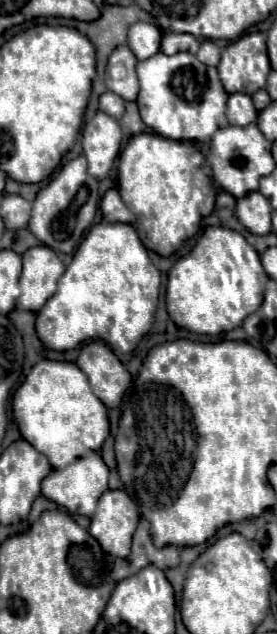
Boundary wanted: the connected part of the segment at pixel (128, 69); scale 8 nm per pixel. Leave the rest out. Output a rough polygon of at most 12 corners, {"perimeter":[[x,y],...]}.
{"perimeter":[[127,45],[107,63],[105,85],[125,101],[135,101],[137,59]]}

